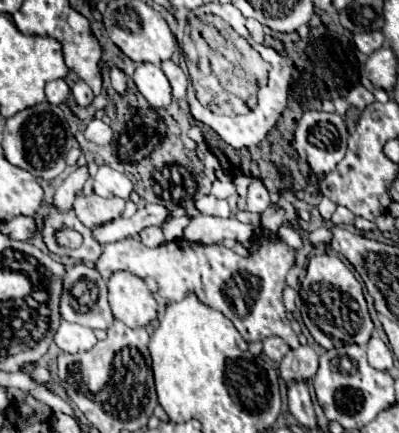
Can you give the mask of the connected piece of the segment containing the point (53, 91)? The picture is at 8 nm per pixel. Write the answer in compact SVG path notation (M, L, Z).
M57 79L57 81L47 83L45 95L47 95L47 101L49 101L49 103L53 103L53 105L63 105L63 103L67 103L67 99L69 99L69 95L71 95L71 89L69 89L69 85L67 85L63 79Z

